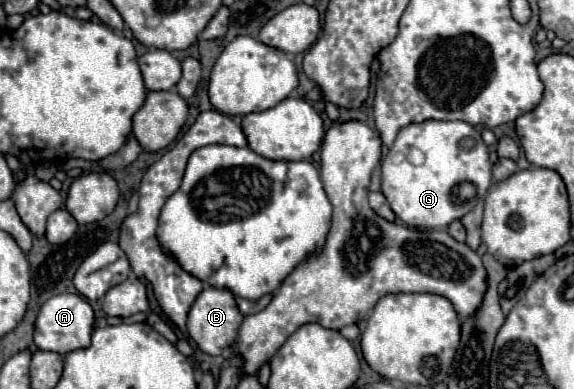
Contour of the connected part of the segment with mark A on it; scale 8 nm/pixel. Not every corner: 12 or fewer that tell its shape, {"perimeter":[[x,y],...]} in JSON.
{"perimeter":[[75,293],[41,305],[33,339],[65,355],[89,347],[93,309]]}

